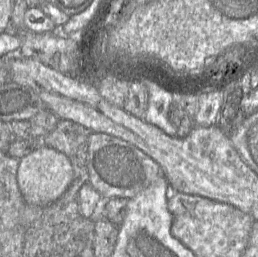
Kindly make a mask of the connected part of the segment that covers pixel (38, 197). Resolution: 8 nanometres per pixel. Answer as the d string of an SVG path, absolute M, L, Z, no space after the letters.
M39 145L20 159L17 183L27 205L45 207L60 198L73 177L69 158L46 145Z

